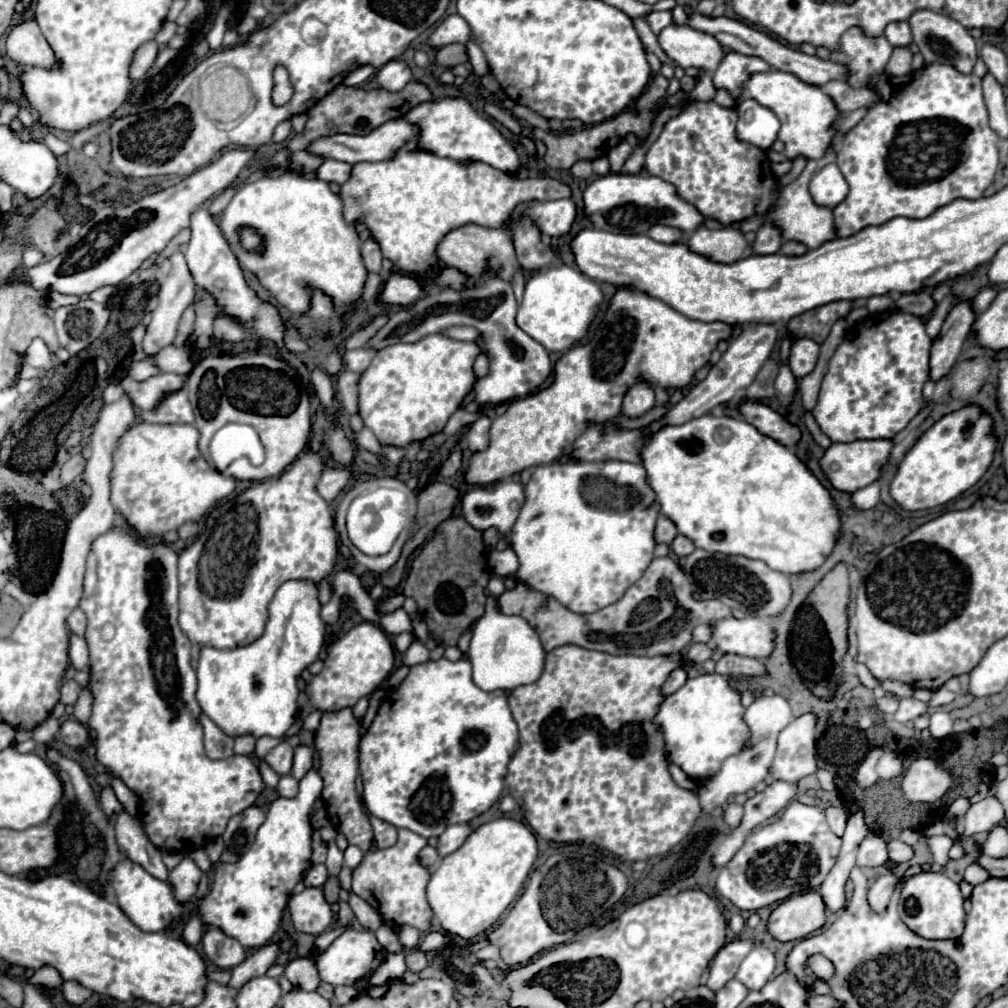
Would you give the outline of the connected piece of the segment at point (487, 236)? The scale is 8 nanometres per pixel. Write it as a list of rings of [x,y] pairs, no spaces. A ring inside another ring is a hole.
[[[466,225],[460,229],[452,229],[440,243],[438,243],[438,259],[442,265],[456,267],[464,273],[468,273],[472,279],[478,279],[484,275],[484,269],[494,269],[490,275],[498,275],[506,281],[510,281],[514,269],[518,267],[514,245],[510,245],[510,233],[504,229],[490,229],[482,225]],[[502,269],[502,271],[500,271]]]

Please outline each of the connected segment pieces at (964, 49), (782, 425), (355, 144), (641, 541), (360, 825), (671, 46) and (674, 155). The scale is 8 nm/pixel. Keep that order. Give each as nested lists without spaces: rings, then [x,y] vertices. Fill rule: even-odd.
[[[918,9],[910,15],[908,19],[912,35],[914,35],[914,43],[918,47],[918,51],[922,53],[924,61],[938,61],[938,63],[950,63],[954,65],[960,73],[970,73],[974,63],[976,63],[976,43],[970,37],[968,29],[962,27],[958,21],[954,21],[952,17],[944,15],[944,13],[934,13],[930,9]]]
[[[742,401],[738,407],[744,421],[754,425],[762,435],[782,443],[784,447],[794,447],[800,439],[798,427],[786,423],[786,419],[760,401]]]
[[[394,119],[394,121],[384,123],[382,127],[376,127],[374,131],[370,131],[366,135],[334,133],[334,135],[318,137],[306,147],[306,151],[316,157],[322,157],[322,159],[336,159],[336,161],[344,161],[350,165],[360,163],[360,161],[384,161],[384,159],[390,159],[416,133],[418,133],[418,129],[414,125],[410,125],[406,119]]]
[[[576,461],[576,463],[552,463],[552,469],[534,469],[530,481],[526,483],[526,503],[520,511],[520,517],[516,525],[512,527],[510,533],[510,547],[518,555],[520,569],[518,569],[518,581],[530,585],[532,589],[550,595],[558,599],[564,607],[568,607],[574,613],[594,613],[614,601],[618,601],[624,595],[624,589],[628,589],[632,583],[636,583],[650,561],[654,559],[654,523],[658,519],[658,505],[654,505],[654,491],[646,483],[646,471],[642,465],[636,463],[624,463],[624,461],[600,461],[600,463],[586,463],[586,461]]]
[[[340,709],[332,713],[324,713],[320,721],[320,729],[316,733],[316,749],[320,751],[320,777],[324,781],[322,799],[326,803],[328,819],[336,831],[344,833],[350,845],[368,851],[372,847],[372,825],[370,817],[364,811],[364,805],[356,791],[358,777],[358,741],[360,741],[360,723],[354,719],[352,709]]]
[[[668,25],[660,31],[658,35],[658,43],[660,47],[664,49],[664,53],[676,63],[680,65],[682,69],[688,69],[688,67],[694,67],[694,69],[706,69],[706,71],[714,71],[718,67],[718,63],[722,61],[724,57],[724,49],[722,45],[708,33],[702,33],[702,31],[696,31],[692,27],[686,27],[686,25]]]
[[[688,101],[682,113],[670,119],[650,145],[646,153],[646,173],[672,183],[678,197],[694,205],[704,219],[732,225],[752,217],[764,217],[768,223],[782,227],[784,241],[798,241],[808,249],[834,239],[832,209],[816,205],[808,191],[810,177],[822,163],[808,161],[794,183],[780,187],[770,169],[770,159],[764,157],[762,149],[738,139],[736,123],[736,107],[726,109],[714,101]]]

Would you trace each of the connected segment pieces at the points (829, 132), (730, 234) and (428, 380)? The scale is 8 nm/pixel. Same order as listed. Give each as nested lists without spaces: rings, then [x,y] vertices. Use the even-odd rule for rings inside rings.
[[[768,71],[768,73],[750,75],[750,79],[744,83],[744,91],[746,91],[746,97],[772,109],[780,119],[782,127],[778,131],[778,139],[786,145],[784,155],[788,159],[794,159],[798,155],[804,155],[808,159],[820,159],[824,155],[834,135],[832,121],[838,119],[838,111],[832,99],[822,91],[822,87],[806,85],[792,73]],[[802,121],[808,121],[806,127],[802,127]]]
[[[700,227],[688,239],[688,247],[694,253],[700,253],[710,261],[734,263],[734,261],[748,255],[750,245],[744,239],[744,233],[740,229],[734,229],[734,227],[722,227],[722,229]]]
[[[426,335],[418,343],[396,343],[376,353],[358,385],[358,415],[382,445],[404,447],[440,433],[450,415],[474,387],[472,365],[482,353],[474,341]]]

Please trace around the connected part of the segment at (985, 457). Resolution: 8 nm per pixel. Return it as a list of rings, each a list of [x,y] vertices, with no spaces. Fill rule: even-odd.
[[[970,405],[936,421],[906,453],[890,483],[890,497],[904,511],[922,511],[944,505],[960,497],[978,483],[992,463],[996,439],[992,437],[992,419]]]

